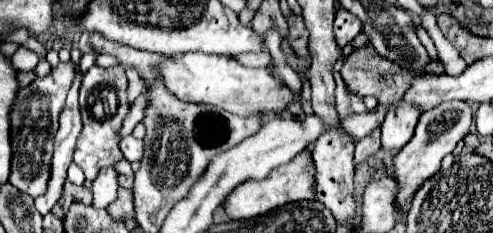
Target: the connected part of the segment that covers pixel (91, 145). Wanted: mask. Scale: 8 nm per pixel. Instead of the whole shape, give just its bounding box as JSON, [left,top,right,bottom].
[73,66,129,180]

